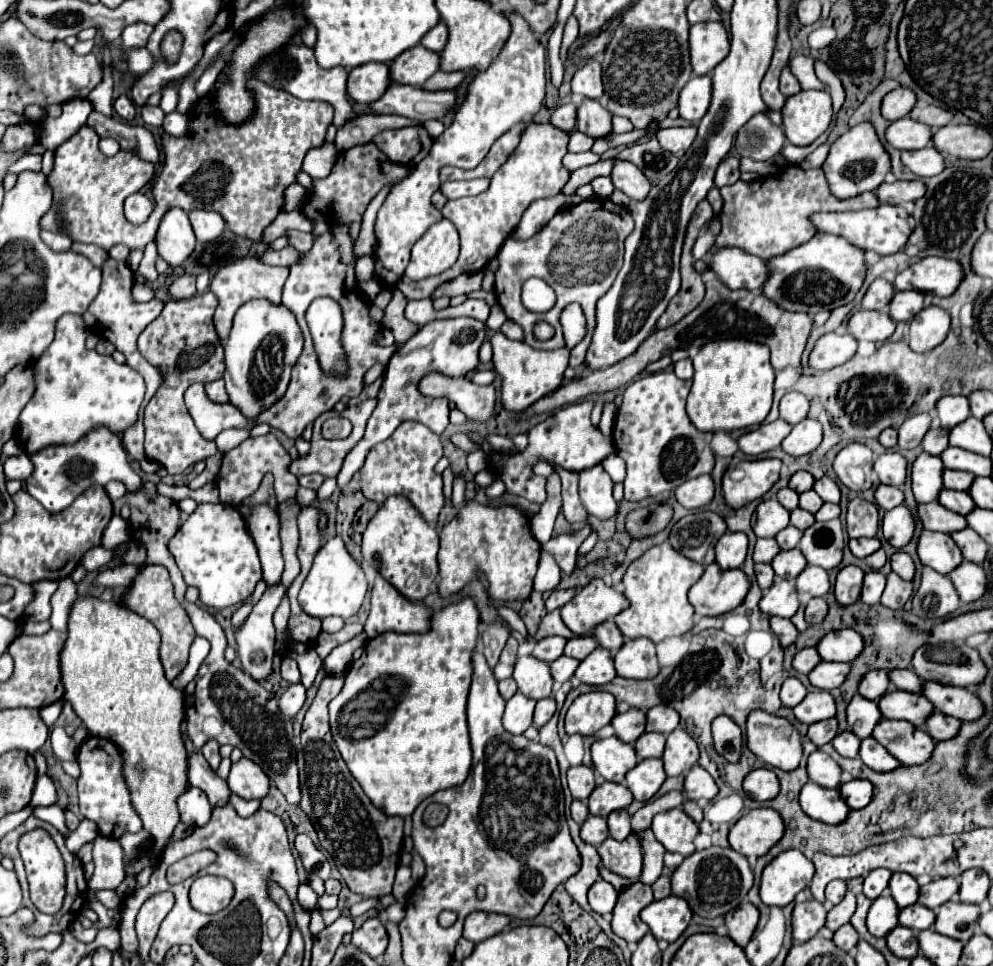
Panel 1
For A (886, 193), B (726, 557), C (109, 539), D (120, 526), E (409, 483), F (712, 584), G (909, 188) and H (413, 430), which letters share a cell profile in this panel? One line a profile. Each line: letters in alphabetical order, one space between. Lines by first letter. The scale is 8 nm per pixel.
A G
B
C D
E H
F

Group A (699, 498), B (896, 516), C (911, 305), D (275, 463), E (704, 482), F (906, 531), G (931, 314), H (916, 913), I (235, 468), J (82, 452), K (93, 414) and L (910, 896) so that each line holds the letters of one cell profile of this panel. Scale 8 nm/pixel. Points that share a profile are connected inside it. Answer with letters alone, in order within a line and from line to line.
A E
B F
C
D I
G
H
J
K
L

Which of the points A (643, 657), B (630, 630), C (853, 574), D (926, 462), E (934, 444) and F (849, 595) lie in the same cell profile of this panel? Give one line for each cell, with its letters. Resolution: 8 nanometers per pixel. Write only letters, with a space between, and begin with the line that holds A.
A
B
C F
D
E

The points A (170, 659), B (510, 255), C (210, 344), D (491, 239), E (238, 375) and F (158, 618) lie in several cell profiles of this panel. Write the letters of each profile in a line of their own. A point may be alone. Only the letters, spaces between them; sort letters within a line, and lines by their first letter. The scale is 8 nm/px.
A F
B
C
D
E

